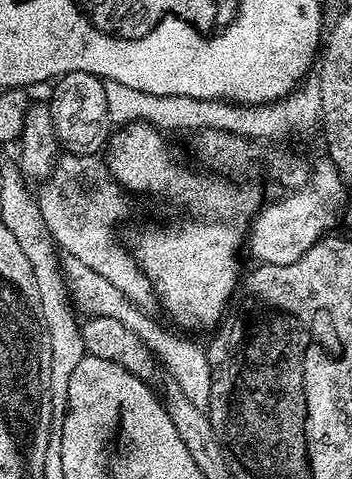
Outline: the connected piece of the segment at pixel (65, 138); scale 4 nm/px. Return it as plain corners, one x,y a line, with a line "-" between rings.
85,71
66,73
54,82
55,90
51,93
49,104
55,134
59,136
59,144
66,152
79,157
93,157
104,152
113,126
109,119
109,107
105,103
103,83
102,77
94,77

